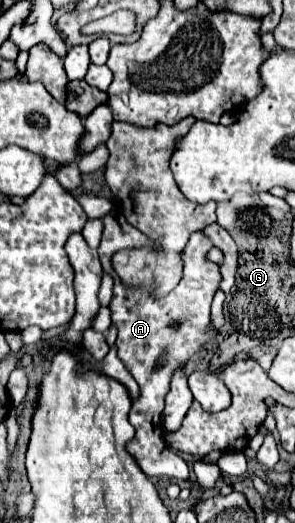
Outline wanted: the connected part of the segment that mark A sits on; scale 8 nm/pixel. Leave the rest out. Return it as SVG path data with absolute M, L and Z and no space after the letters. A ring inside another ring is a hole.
M112 209L104 221L104 233L102 243L98 247L100 261L104 267L104 273L114 279L114 299L110 303L112 309L112 321L118 327L118 357L126 365L126 369L132 373L136 383L140 385L140 397L132 401L130 409L130 423L136 429L136 435L132 441L128 441L128 453L134 457L136 465L148 475L148 477L174 477L174 479L188 479L190 469L186 461L170 451L164 441L164 427L162 427L162 409L164 409L164 397L170 391L170 379L172 371L186 363L216 331L208 329L210 323L210 303L216 293L216 287L220 283L220 267L216 263L206 261L206 253L212 249L210 239L206 239L204 233L192 235L188 245L182 251L184 261L184 275L176 289L172 289L166 297L154 299L148 289L132 289L124 287L122 281L112 269L112 257L115 253L124 249L133 249L150 244L147 237L130 225L123 213L118 209ZM170 321L180 323L180 331L172 331L168 327Z

